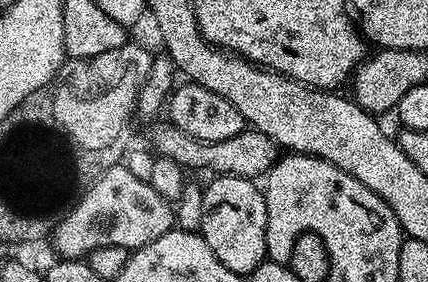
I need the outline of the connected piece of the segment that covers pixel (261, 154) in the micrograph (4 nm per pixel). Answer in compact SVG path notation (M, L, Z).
M169 122L157 124L153 125L154 133L150 136L151 142L154 143L153 151L158 156L167 156L175 160L186 170L207 168L210 174L239 176L245 180L254 180L265 177L272 165L280 159L280 149L272 142L272 138L253 130L243 130L240 134L236 134L236 138L224 138L220 142L204 142L184 134L184 130L180 130L175 124Z

